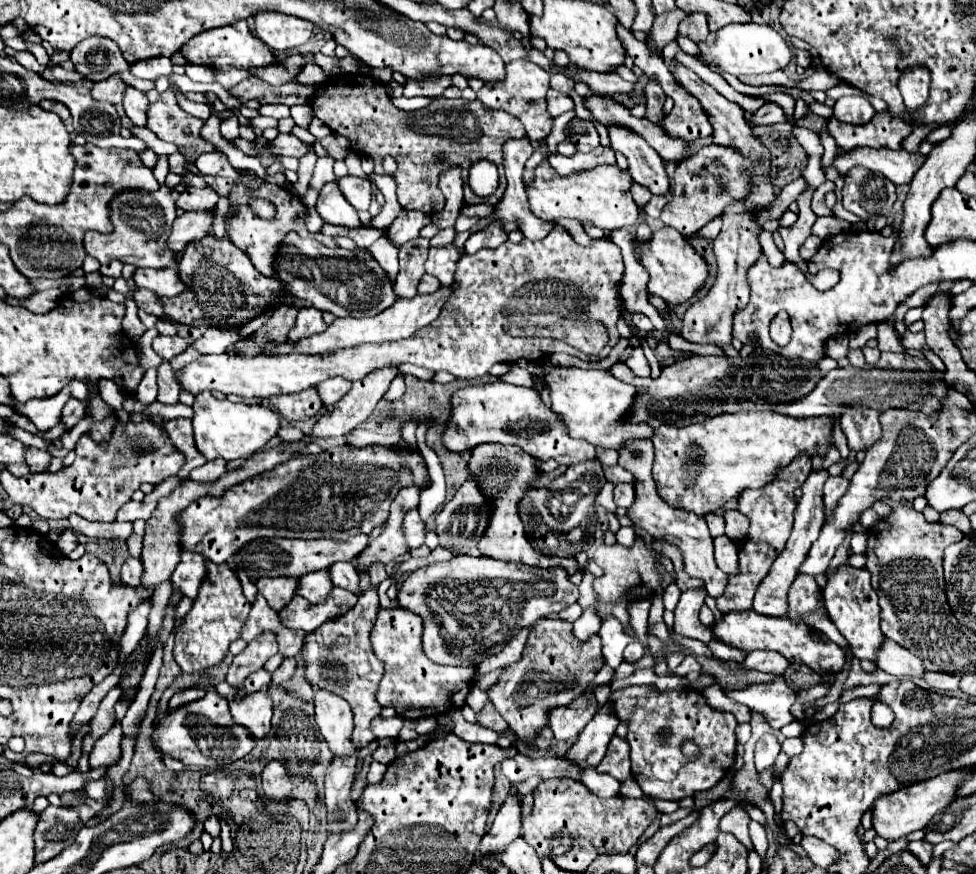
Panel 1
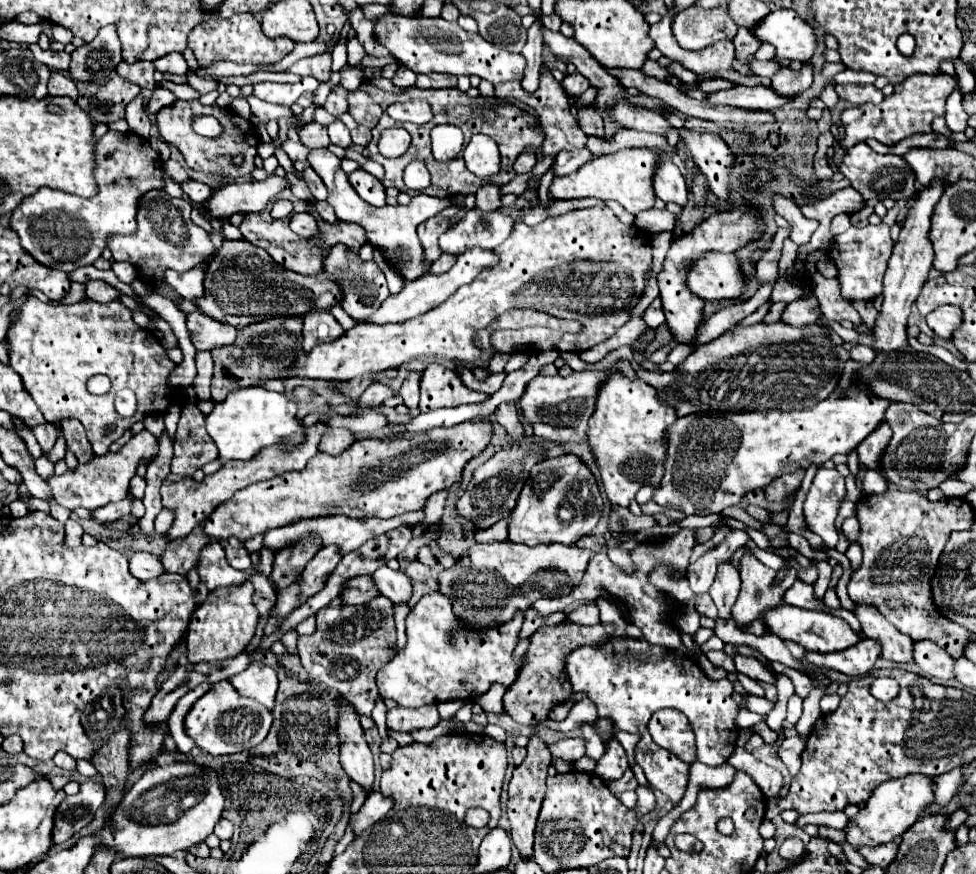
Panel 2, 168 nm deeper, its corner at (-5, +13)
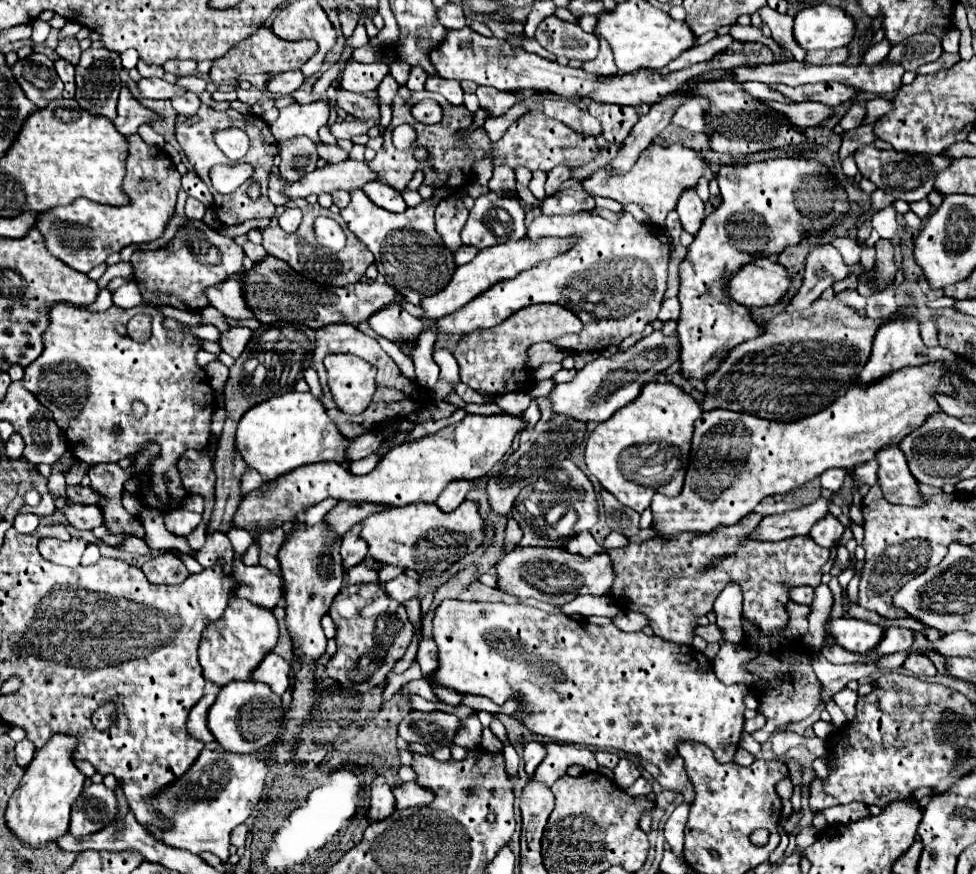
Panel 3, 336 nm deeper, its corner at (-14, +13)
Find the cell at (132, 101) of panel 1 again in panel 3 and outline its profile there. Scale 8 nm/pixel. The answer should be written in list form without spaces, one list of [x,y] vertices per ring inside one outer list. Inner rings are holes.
[[[188,93],[184,97],[172,99],[172,105],[182,115],[194,115],[194,113],[197,113],[198,107],[200,107],[200,99],[194,93]]]

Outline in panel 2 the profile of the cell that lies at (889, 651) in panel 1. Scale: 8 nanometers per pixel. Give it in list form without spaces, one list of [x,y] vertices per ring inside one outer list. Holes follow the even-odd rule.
[[[931,641],[913,643],[913,663],[929,677],[953,679],[953,657]]]

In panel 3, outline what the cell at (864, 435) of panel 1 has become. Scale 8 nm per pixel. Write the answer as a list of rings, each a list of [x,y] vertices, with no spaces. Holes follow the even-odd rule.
[[[884,447],[876,455],[880,463],[878,471],[878,483],[886,497],[886,501],[892,501],[894,505],[922,505],[924,499],[918,491],[918,481],[912,477],[904,453],[896,447]]]

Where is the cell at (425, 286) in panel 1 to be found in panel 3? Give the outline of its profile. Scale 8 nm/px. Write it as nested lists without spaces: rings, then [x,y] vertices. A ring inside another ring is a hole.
[[[462,245],[462,247],[454,253],[454,257],[456,257],[456,265],[464,265],[464,263],[472,261],[472,259],[476,257],[476,253],[478,253],[478,249],[472,249],[470,245]]]

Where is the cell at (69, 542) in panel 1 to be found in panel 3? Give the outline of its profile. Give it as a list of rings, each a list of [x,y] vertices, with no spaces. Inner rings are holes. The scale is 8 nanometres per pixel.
[[[42,539],[38,549],[44,559],[48,559],[56,565],[76,567],[76,565],[80,565],[80,557],[82,557],[86,545],[88,543],[84,539],[72,539],[68,543],[60,541],[60,539]]]

